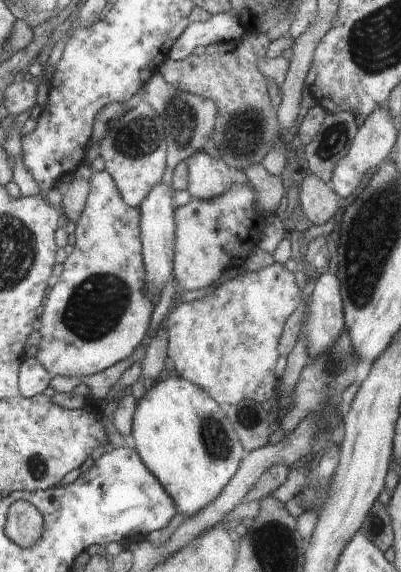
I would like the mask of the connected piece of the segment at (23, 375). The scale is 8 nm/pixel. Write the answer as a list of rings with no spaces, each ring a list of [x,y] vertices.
[[[31,353],[23,358],[23,364],[19,368],[18,386],[23,398],[42,394],[50,386],[51,376],[46,368],[43,368],[37,358]]]

